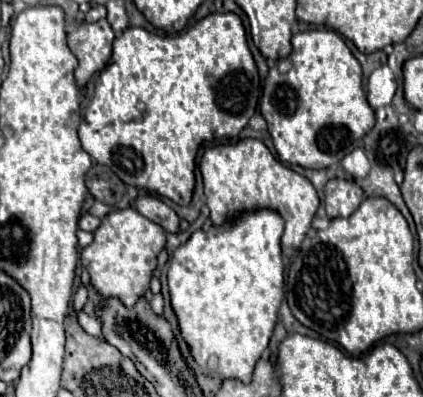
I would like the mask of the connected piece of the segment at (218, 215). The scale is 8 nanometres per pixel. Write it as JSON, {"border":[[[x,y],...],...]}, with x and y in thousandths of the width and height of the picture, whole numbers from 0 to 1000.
{"border":[[[582,348],[558,363],[515,363],[482,378],[473,398],[473,433],[482,448],[487,519],[496,524],[496,554],[506,569],[525,564],[539,544],[558,544],[577,529],[643,524],[676,554],[667,620],[704,625],[733,579],[733,559],[752,529],[757,499],[728,448],[667,418],[624,358]]]}

